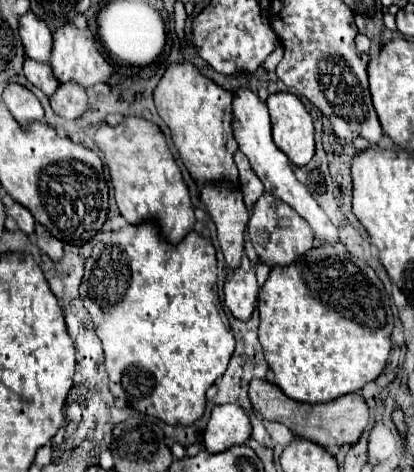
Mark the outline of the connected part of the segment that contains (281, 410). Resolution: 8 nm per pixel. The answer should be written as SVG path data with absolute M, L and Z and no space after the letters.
M252 380L250 382L250 400L254 410L264 416L270 422L282 422L288 426L294 434L312 440L324 448L328 446L354 446L362 432L368 426L368 404L360 394L348 394L340 396L332 402L324 404L304 404L288 398L276 384L270 384L266 380Z

